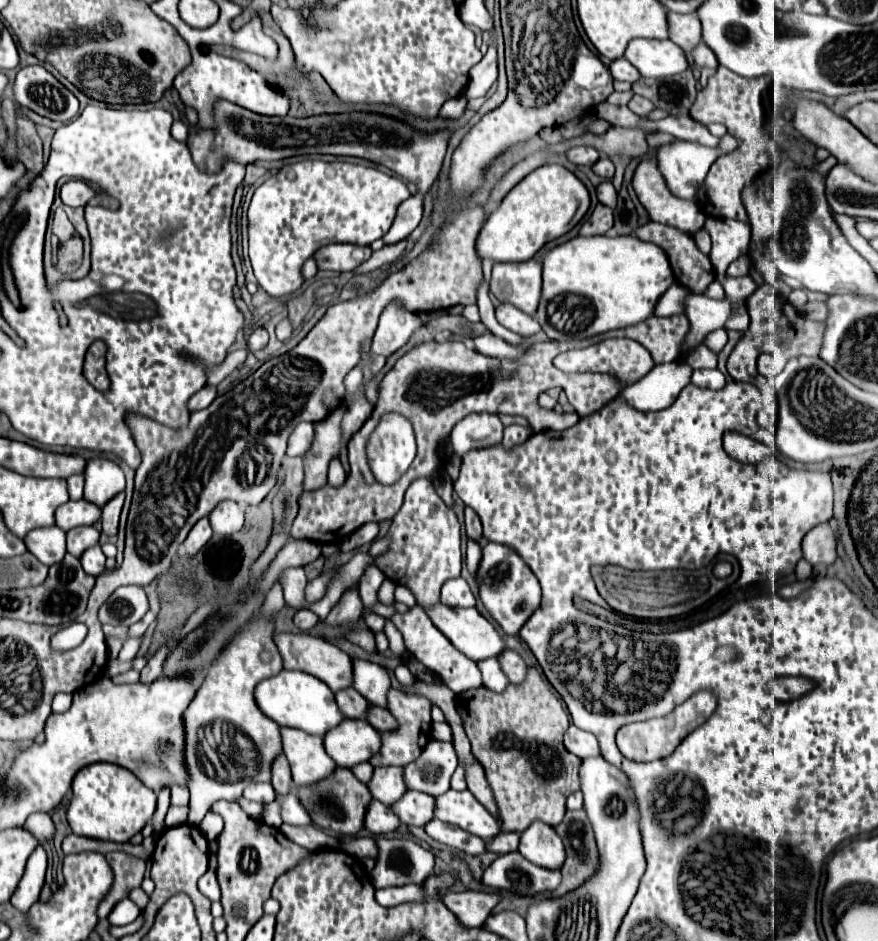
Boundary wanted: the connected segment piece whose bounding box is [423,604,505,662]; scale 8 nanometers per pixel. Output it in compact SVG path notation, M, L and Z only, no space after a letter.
M435 604L433 608L429 610L423 608L423 610L429 616L429 620L435 624L435 628L439 628L449 638L449 642L453 642L465 656L469 656L475 662L491 656L499 656L505 650L503 638L493 628L493 624L477 612L477 608L449 608L445 604Z

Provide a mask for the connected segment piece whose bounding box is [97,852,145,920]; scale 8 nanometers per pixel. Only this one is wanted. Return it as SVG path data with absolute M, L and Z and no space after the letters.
M109 852L109 854L105 854L105 858L107 858L109 866L113 868L115 880L113 880L111 890L103 898L103 904L97 908L99 920L107 920L107 914L113 910L113 906L119 900L127 898L127 894L133 888L141 886L141 880L143 880L143 874L145 874L145 862L141 858L129 856L125 852Z

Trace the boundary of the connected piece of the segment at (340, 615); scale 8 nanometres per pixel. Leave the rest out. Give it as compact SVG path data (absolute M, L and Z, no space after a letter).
M353 588L353 592L345 590L339 604L333 606L329 616L325 618L327 624L345 624L345 622L357 622L363 614L363 602L359 596L359 590Z

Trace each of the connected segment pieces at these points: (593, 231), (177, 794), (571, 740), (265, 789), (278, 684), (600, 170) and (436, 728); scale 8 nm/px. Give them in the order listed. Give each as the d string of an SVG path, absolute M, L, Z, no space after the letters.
M597 204L593 214L581 226L579 234L581 236L597 236L597 234L605 234L611 226L613 226L613 210L603 204Z
M173 784L173 786L171 786L171 804L175 804L175 806L185 806L185 804L189 804L189 790L187 790L185 786Z
M573 724L567 728L563 744L565 744L565 748L571 754L575 754L579 758L599 756L599 742L597 742L597 738L593 734L589 734L589 732L585 732L585 730L579 730Z
M261 782L261 784L249 784L249 788L245 788L243 796L247 800L255 800L255 802L273 802L275 800L275 790L269 782Z
M281 670L277 676L265 678L255 688L255 702L259 710L279 726L299 728L317 736L325 736L327 730L335 728L343 720L343 714L335 704L335 696L331 688L327 688L321 680L305 672Z
M599 158L595 164L593 164L593 172L605 180L611 180L613 178L613 172L615 172L615 166L609 158Z
M433 722L431 734L433 734L435 740L451 740L451 728L445 722Z

